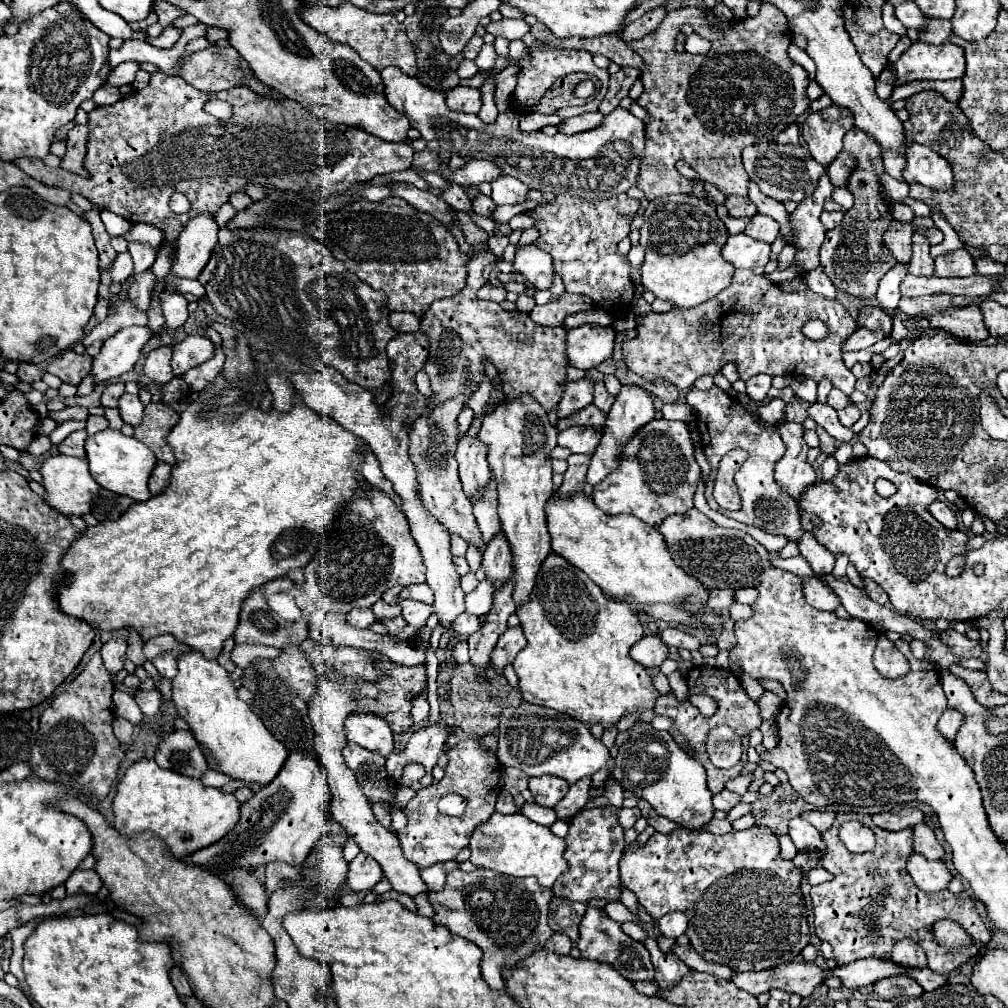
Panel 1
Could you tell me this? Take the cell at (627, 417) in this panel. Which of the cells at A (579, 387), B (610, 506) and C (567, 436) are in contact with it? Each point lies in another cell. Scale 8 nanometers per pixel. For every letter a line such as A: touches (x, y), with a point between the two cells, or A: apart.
A: apart
B: touches (620, 452)
C: touches (598, 443)

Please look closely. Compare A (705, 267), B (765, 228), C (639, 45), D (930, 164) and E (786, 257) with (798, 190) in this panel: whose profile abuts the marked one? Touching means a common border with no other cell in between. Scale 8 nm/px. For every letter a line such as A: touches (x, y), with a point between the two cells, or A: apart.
A: apart
B: apart
C: touches (748, 147)
D: apart
E: apart

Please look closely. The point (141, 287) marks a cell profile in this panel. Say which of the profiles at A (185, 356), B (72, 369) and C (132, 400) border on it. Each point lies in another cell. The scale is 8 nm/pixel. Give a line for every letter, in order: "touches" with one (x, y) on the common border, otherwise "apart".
A: apart
B: apart
C: apart

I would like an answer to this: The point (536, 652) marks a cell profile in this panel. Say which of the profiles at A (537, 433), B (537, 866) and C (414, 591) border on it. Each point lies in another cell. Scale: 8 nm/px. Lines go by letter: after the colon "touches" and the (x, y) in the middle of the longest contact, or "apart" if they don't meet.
A: touches (534, 581)
B: apart
C: apart

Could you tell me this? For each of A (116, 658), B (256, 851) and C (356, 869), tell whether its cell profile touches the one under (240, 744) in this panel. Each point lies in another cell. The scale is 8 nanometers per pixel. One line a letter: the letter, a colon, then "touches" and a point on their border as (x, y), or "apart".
A: apart
B: touches (277, 772)
C: apart

